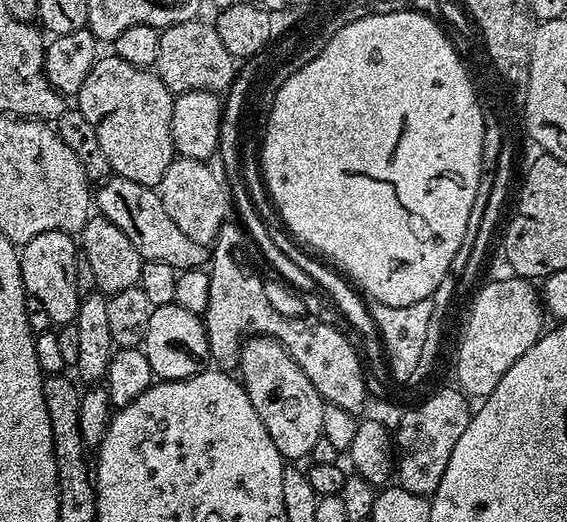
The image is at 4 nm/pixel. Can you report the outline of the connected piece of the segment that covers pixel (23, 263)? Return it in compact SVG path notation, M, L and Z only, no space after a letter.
M62 231L42 232L22 246L19 251L22 284L27 297L38 300L50 315L53 327L75 323L82 295L76 289L76 256L78 242L71 233Z

